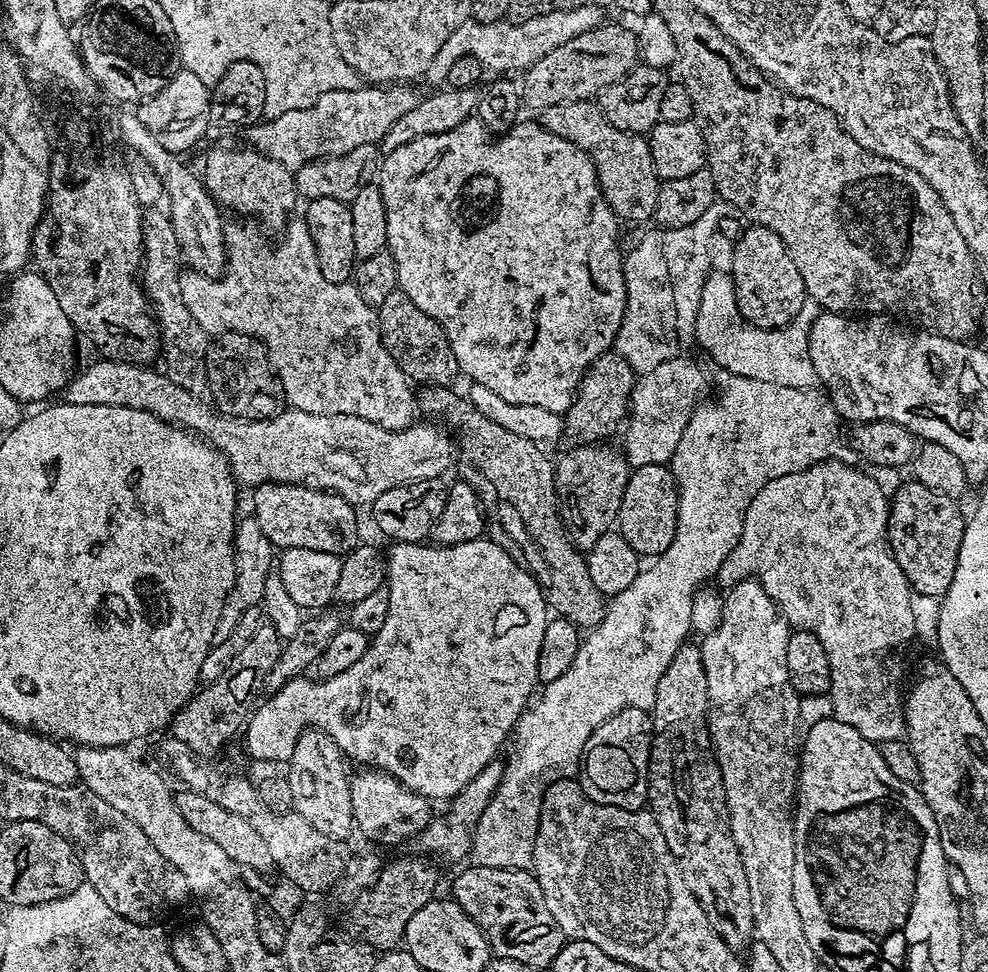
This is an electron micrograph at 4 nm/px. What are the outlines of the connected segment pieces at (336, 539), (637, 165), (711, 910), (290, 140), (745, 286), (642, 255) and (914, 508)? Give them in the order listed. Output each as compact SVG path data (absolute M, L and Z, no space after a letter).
M260 484L251 489L250 496L251 515L276 550L322 550L343 558L361 543L360 524L356 521L357 509L338 494L301 484Z
M592 100L558 102L558 106L539 109L538 123L554 134L574 142L586 152L596 167L596 177L612 213L621 221L649 220L656 215L658 190L662 183L650 158L650 146L643 135L618 130L602 114L599 103Z
M685 642L666 674L658 678L656 700L650 709L652 717L652 757L648 760L648 802L652 817L658 822L666 838L666 846L674 854L682 870L686 886L698 898L710 926L733 950L747 949L753 943L756 927L750 910L750 886L746 883L746 870L742 866L742 854L732 837L730 814L726 802L726 786L722 782L722 770L712 749L708 733L708 695L706 694L706 670L702 670L702 654L695 643Z
M393 82L387 86L361 86L354 90L330 90L330 94L322 94L314 103L302 110L286 110L286 114L278 114L265 119L259 124L247 129L247 143L256 151L277 160L282 166L298 169L306 163L324 160L332 156L342 156L355 150L358 146L367 144L379 145L387 131L402 114L414 110L421 98L419 91L415 92L413 85L408 82Z
M753 223L745 227L734 241L734 266L730 275L736 288L736 300L741 318L754 327L785 328L798 314L798 310L802 310L806 299L802 274L798 274L798 266L794 266L794 258L790 258L782 238L778 238L774 230L765 228L763 224Z
M659 231L648 232L632 249L627 249L624 261L624 282L628 287L627 308L624 311L622 324L616 334L614 351L631 366L633 373L643 374L654 370L662 362L673 359L670 346L674 342L676 319L674 318L674 294L670 286L670 278L666 270L666 257L662 255L663 235Z
M912 478L901 483L891 493L888 506L888 548L893 558L902 566L902 574L906 574L906 582L915 594L926 594L943 598L946 590L950 590L950 582L954 582L954 570L958 566L958 550L964 537L965 513L960 513L961 505L948 496L938 494L938 490L930 490L930 486L922 486Z

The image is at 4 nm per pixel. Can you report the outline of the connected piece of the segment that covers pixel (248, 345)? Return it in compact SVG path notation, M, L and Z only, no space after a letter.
M224 332L209 343L204 359L210 400L225 416L268 420L285 411L284 391L261 340L241 332Z

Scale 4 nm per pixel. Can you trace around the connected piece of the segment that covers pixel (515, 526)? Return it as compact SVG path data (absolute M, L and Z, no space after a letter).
M424 386L415 393L416 406L421 413L425 412L425 417L441 416L445 420L443 423L457 424L460 427L460 440L458 436L458 455L454 464L460 467L459 479L463 483L469 484L477 494L480 495L480 505L484 507L484 514L489 525L496 529L491 529L490 539L502 550L506 550L512 555L513 560L521 565L524 571L529 572L536 580L544 592L544 603L559 619L568 620L581 630L591 630L597 628L606 614L608 605L606 598L594 586L594 581L590 578L588 561L585 553L579 551L572 545L572 540L565 530L564 524L560 521L558 511L558 501L556 499L556 483L554 474L556 469L553 461L548 461L548 456L543 447L530 438L522 438L518 434L513 434L510 430L505 430L503 426L498 426L498 422L490 422L478 410L468 403L463 395L460 396L448 386Z

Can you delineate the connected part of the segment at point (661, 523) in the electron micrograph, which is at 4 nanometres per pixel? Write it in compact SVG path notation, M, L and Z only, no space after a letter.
M647 464L641 468L632 468L628 474L626 490L622 494L622 506L618 517L618 531L630 542L637 556L641 558L655 558L660 556L674 542L676 523L678 522L678 490L676 479L672 477L672 470L668 464Z

